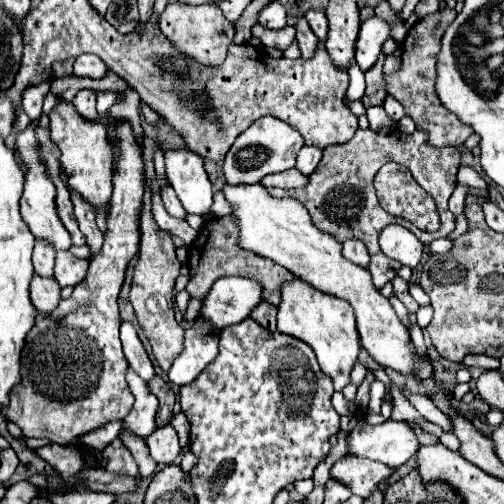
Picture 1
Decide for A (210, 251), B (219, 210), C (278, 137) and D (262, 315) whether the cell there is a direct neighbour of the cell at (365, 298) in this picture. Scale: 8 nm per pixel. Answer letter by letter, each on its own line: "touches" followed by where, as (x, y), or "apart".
A: touches (257, 254)
B: touches (227, 201)
C: touches (241, 183)
D: apart

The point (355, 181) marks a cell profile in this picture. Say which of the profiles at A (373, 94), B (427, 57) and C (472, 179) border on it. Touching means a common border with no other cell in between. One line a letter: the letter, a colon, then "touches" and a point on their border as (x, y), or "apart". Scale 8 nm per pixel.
A: apart
B: touches (431, 146)
C: touches (456, 174)

